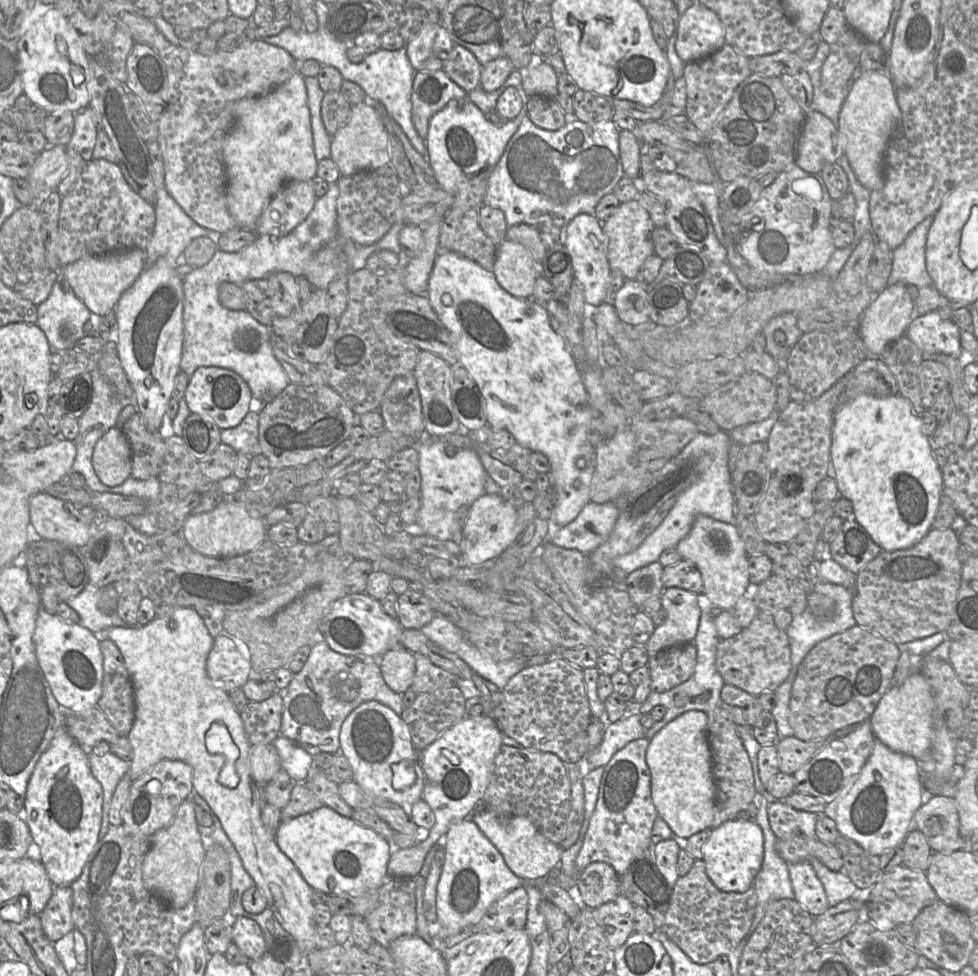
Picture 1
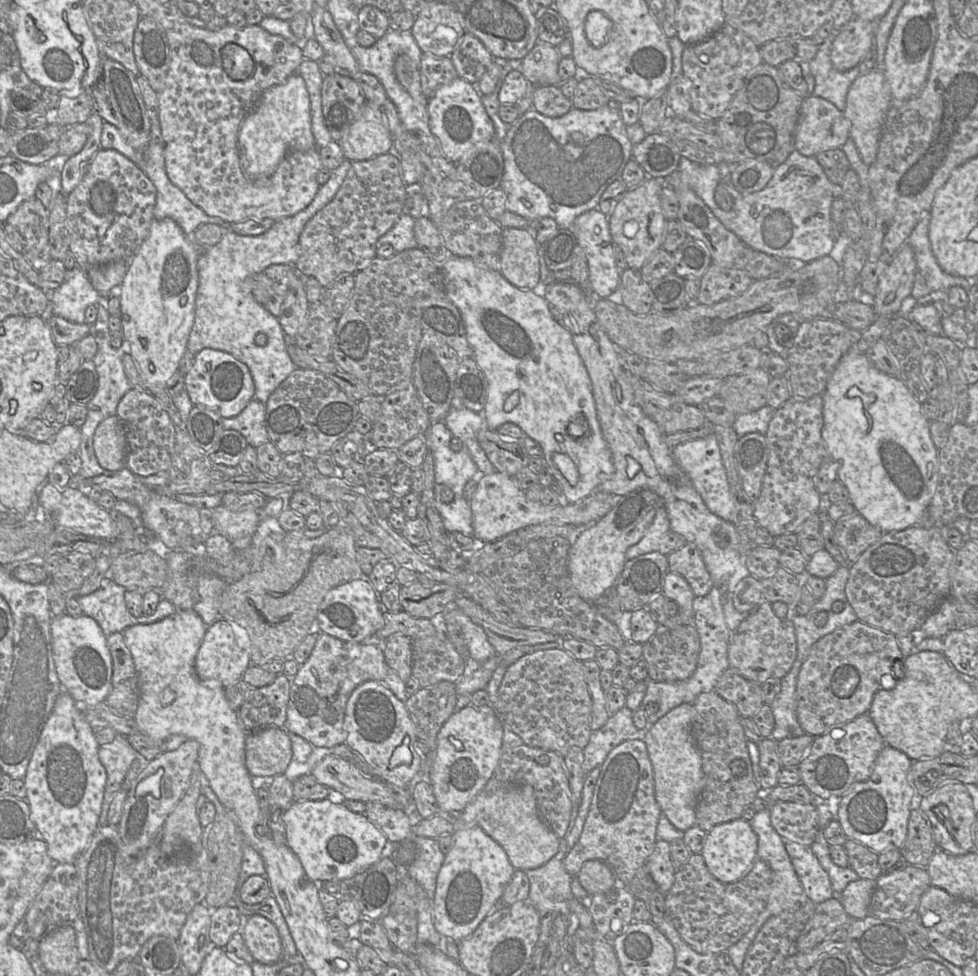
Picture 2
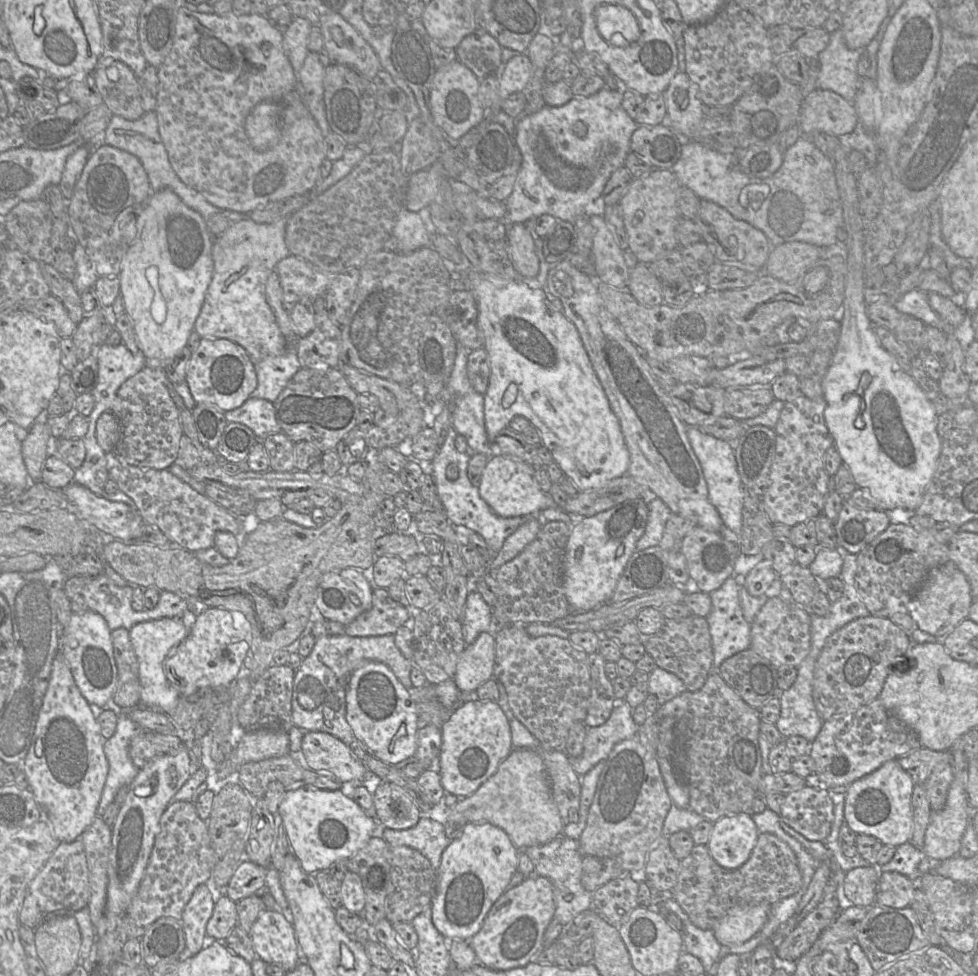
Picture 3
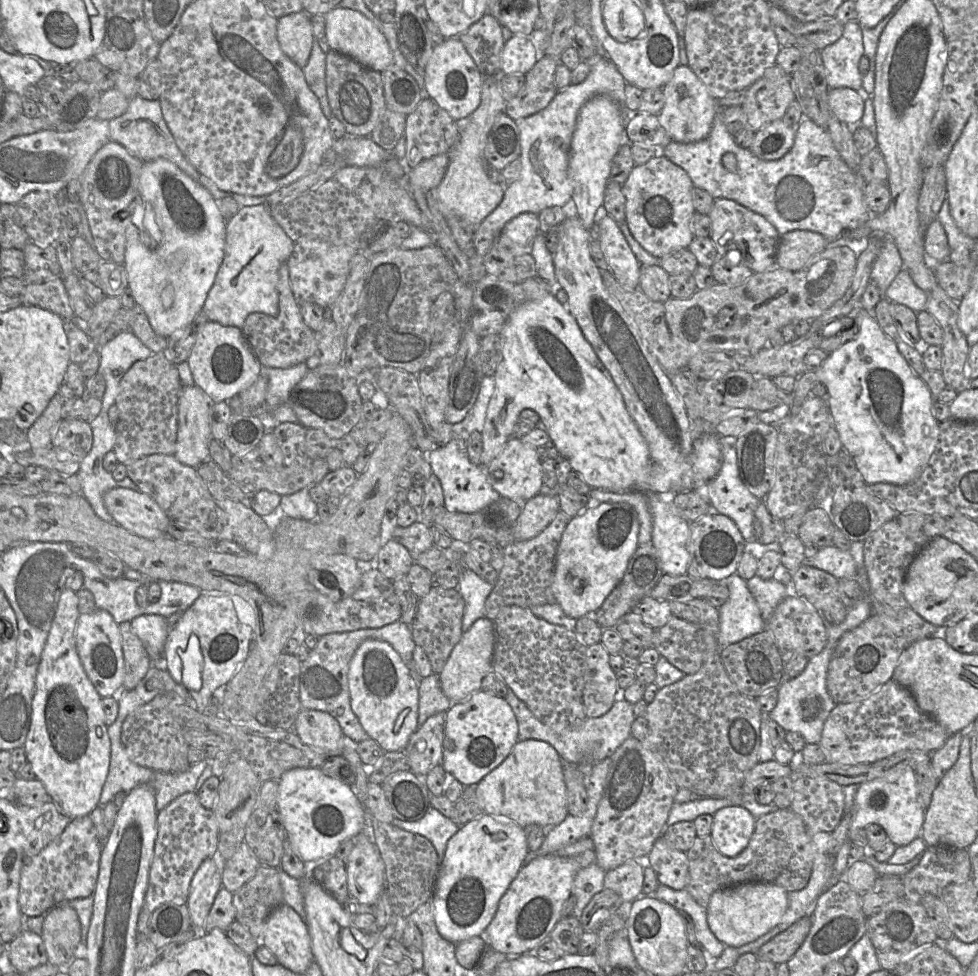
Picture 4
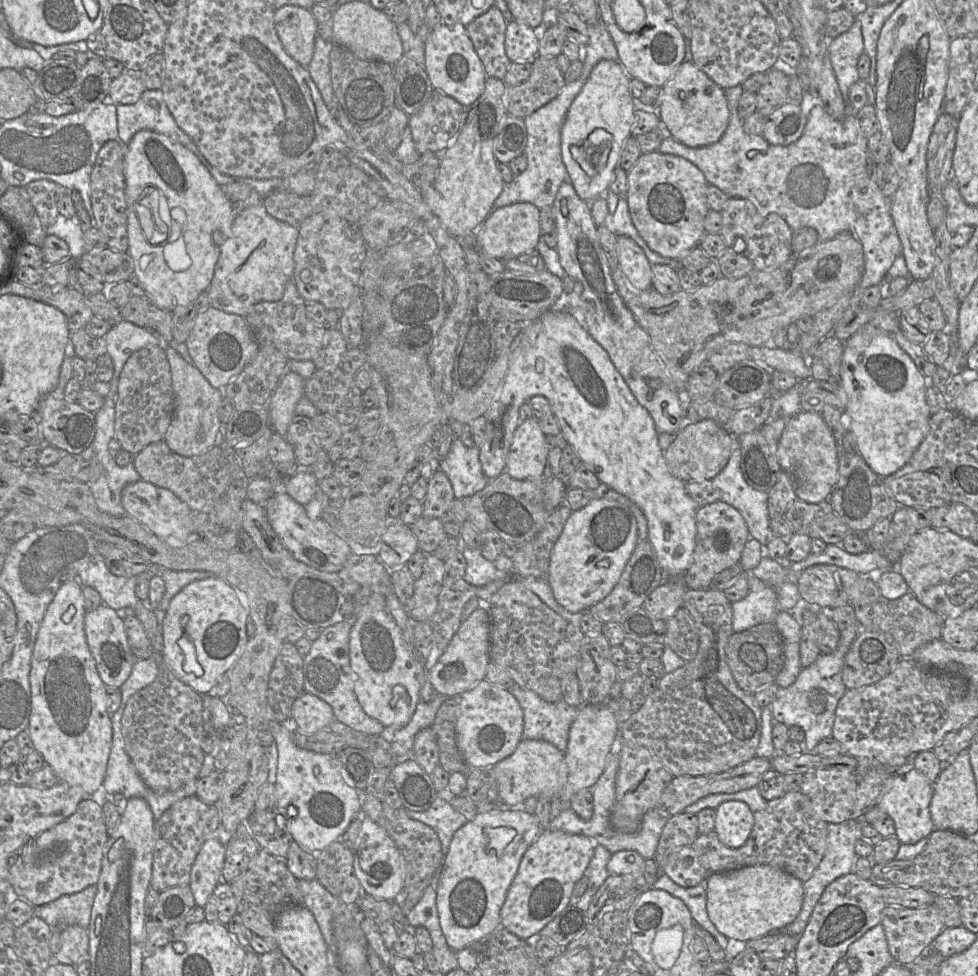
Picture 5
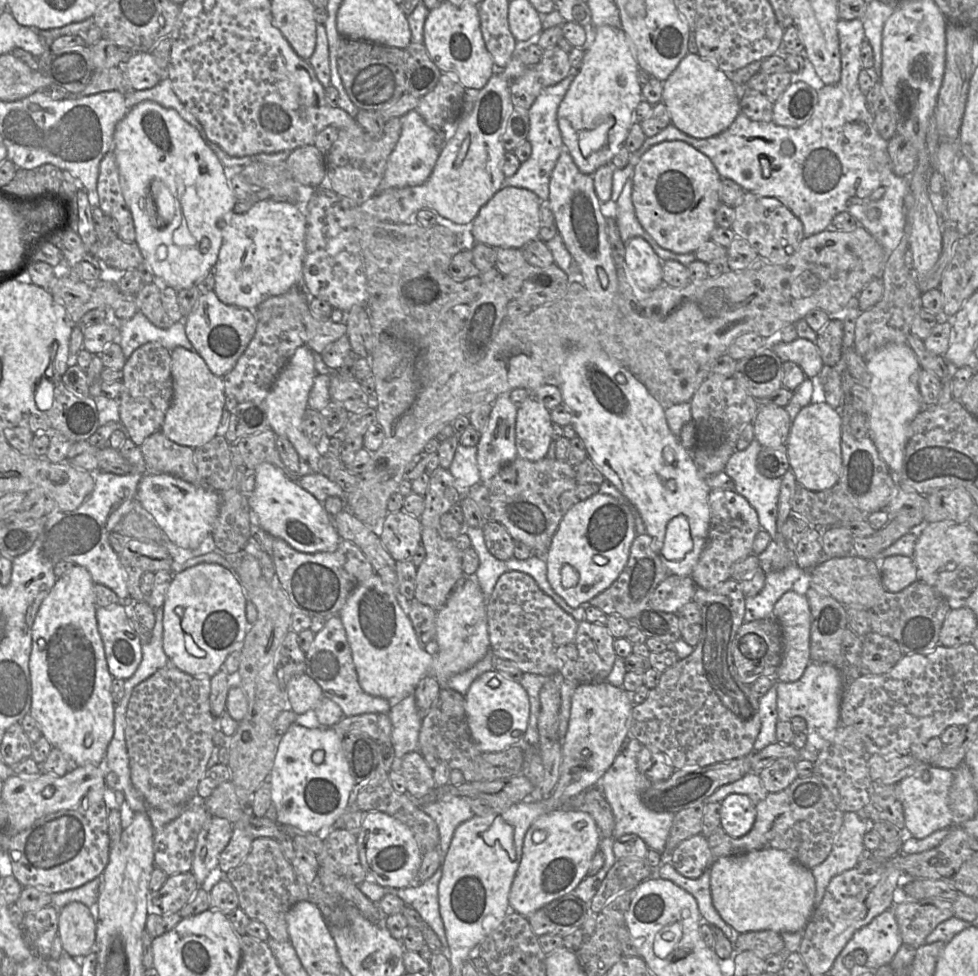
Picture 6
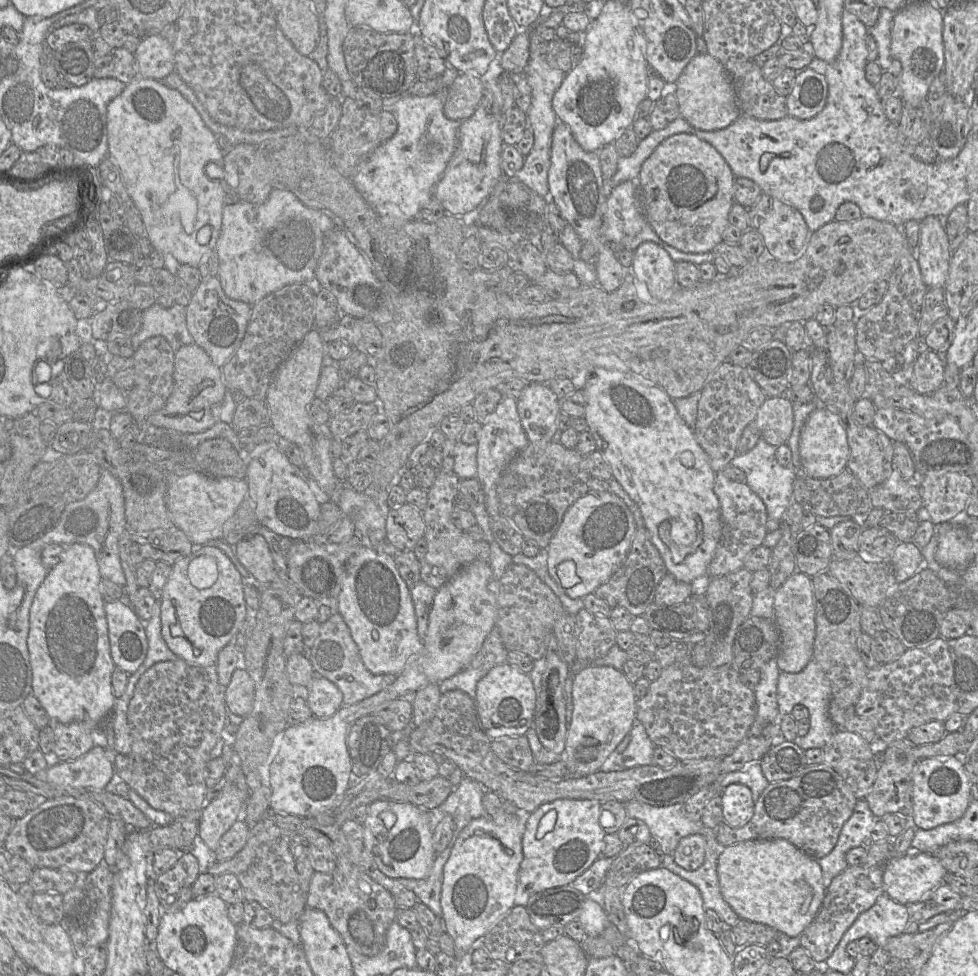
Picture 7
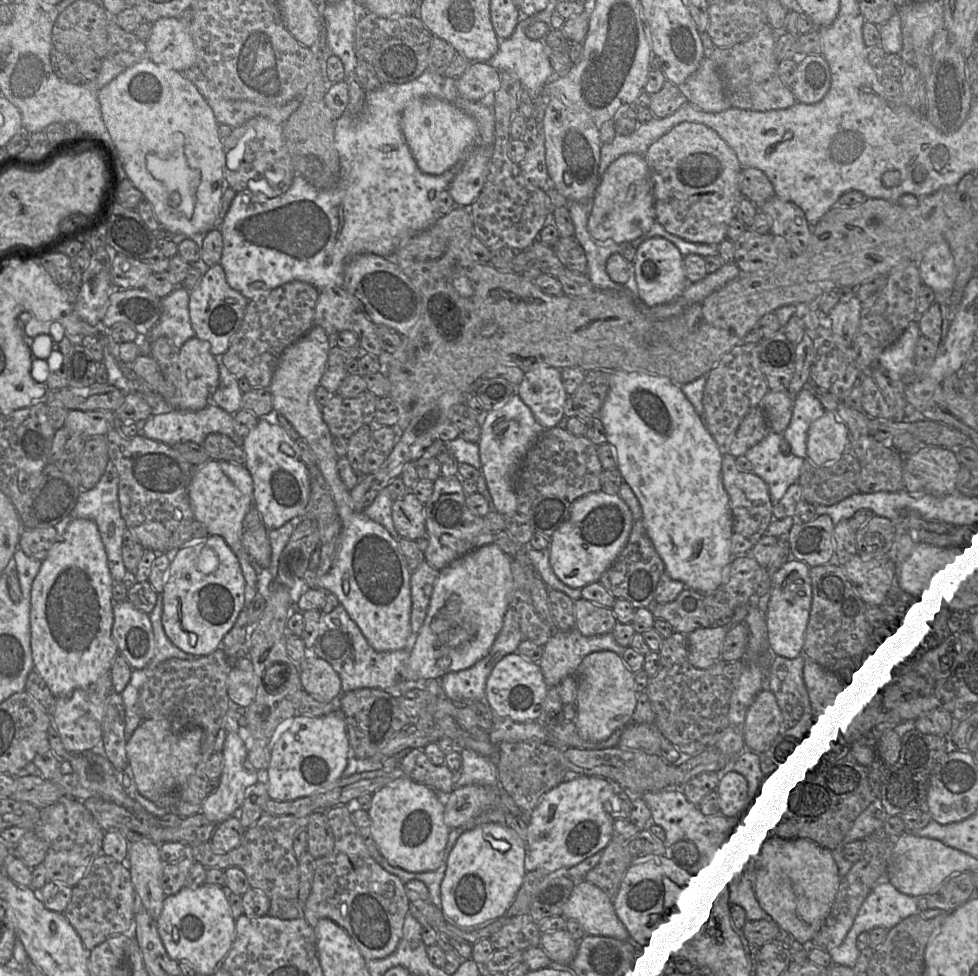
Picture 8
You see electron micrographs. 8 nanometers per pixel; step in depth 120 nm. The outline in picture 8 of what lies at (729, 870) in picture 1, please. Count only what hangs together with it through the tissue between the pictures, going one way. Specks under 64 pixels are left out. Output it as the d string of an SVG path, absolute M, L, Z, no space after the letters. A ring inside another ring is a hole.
M735 771L725 774L715 791L719 794L719 805L724 816L737 819L749 811L751 786L742 774Z

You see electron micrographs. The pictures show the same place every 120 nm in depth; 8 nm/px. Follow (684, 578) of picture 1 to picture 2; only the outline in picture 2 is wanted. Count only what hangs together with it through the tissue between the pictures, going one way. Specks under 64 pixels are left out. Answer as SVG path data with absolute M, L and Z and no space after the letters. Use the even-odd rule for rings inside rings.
M687 543L667 558L669 571L683 576L696 597L704 597L710 593L714 583L695 544Z

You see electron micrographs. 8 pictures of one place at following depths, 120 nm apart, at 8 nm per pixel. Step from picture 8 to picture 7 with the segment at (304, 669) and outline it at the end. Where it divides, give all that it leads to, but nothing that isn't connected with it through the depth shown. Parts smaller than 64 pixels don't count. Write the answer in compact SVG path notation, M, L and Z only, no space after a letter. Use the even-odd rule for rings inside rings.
M314 674L307 686L307 703L316 718L328 718L342 706L343 695L330 680Z

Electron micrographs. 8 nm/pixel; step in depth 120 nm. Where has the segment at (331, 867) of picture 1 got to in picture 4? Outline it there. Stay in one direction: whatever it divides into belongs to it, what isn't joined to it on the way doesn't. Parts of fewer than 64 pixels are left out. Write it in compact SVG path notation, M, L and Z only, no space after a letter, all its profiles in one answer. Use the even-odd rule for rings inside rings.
M294 768L286 771L278 780L277 811L296 854L304 862L335 855L344 839L356 837L362 829L375 842L372 815L366 812L349 786L326 776L320 768Z

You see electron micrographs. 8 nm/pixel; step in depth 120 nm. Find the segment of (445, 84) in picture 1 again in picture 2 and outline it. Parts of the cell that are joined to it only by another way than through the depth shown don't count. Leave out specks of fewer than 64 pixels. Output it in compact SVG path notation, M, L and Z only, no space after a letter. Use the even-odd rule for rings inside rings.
M423 53L420 64L423 93L429 97L442 85L458 77L451 57L437 57Z

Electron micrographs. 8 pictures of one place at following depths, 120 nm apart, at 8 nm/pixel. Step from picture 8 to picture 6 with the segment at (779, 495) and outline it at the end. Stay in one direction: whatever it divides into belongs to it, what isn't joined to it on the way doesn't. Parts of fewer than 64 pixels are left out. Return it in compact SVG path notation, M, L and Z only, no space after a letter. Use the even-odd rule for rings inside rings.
M757 440L744 450L736 450L727 462L724 472L733 480L734 490L755 509L760 523L771 540L776 538L777 504L782 479L767 478L757 469L757 457L762 446Z

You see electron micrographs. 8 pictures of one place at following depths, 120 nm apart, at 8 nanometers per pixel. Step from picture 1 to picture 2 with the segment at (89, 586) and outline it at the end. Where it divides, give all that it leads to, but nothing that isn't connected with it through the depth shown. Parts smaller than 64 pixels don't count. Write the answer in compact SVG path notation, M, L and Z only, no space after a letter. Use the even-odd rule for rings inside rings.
M104 577L94 592L74 597L80 604L83 614L93 618L106 636L123 632L135 624L153 623L173 615L177 608L166 598L161 598L156 610L150 615L134 617L126 607L126 589L114 580Z

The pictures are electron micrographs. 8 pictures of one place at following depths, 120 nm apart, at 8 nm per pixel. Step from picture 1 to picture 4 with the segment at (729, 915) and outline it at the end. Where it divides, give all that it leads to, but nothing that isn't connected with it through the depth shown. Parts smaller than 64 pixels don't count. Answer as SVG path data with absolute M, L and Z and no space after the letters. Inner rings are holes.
M785 808L757 818L747 847L735 857L721 854L710 834L697 836L686 853L689 861L689 882L684 889L699 905L707 909L714 892L742 883L771 883L783 887L787 892L805 888L812 872L815 847L803 819L791 808Z

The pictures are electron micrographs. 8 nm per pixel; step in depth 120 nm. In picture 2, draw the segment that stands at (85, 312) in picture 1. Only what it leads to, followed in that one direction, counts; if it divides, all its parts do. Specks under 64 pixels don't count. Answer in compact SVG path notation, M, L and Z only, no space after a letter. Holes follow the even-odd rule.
M76 265L68 270L64 281L49 294L49 305L46 316L56 315L68 321L85 323L85 310L90 305L107 305L107 298L101 296L92 286L87 273Z

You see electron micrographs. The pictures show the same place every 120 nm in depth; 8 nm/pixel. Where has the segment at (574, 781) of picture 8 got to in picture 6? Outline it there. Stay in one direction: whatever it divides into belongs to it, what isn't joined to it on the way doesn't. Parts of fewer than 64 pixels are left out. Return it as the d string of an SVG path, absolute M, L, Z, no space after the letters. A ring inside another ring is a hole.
M556 809L538 817L524 838L522 859L509 893L510 911L528 918L536 910L572 892L587 876L601 838L593 817L580 809Z

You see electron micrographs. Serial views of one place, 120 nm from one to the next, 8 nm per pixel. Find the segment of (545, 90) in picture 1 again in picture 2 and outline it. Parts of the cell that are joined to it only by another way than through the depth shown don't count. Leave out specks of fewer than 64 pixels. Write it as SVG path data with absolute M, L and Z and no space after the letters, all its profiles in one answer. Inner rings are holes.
M538 40L521 63L521 73L532 86L558 85L558 64L561 57L557 47Z

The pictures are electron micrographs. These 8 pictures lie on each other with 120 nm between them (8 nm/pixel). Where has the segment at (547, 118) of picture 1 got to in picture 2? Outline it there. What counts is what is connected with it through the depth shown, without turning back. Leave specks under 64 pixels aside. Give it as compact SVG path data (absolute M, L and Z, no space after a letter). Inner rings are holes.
M558 85L534 86L531 94L532 108L544 116L561 117L572 108L572 101L563 95Z

